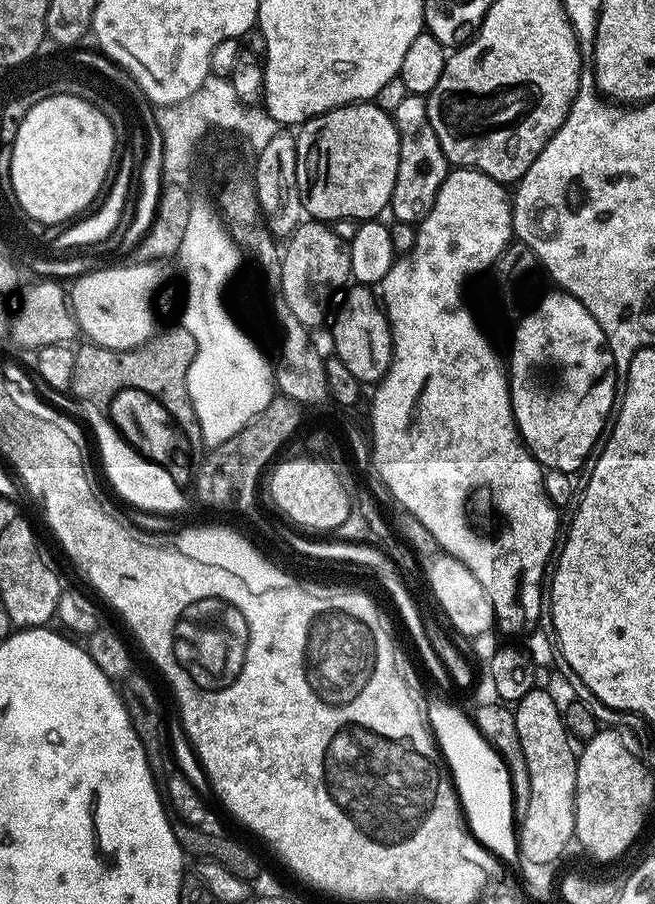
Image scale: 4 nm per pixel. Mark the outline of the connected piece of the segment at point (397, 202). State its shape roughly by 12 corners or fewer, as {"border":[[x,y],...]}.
{"border":[[425,97],[402,98],[390,212],[419,225],[450,165]]}

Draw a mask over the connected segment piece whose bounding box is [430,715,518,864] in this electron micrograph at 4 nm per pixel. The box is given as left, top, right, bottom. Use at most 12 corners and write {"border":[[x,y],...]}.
{"border":[[467,718],[430,726],[469,832],[518,860],[502,758]]}

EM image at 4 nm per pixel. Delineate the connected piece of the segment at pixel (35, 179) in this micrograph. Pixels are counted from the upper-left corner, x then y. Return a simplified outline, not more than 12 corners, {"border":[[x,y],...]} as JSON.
{"border":[[52,96],[20,121],[20,212],[51,226],[91,209],[118,134],[89,101]]}

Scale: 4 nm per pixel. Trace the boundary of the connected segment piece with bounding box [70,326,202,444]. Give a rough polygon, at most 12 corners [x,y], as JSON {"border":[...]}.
{"border":[[182,326],[125,352],[84,342],[70,389],[87,410],[122,384],[160,396],[202,444],[186,374],[194,334]]}

